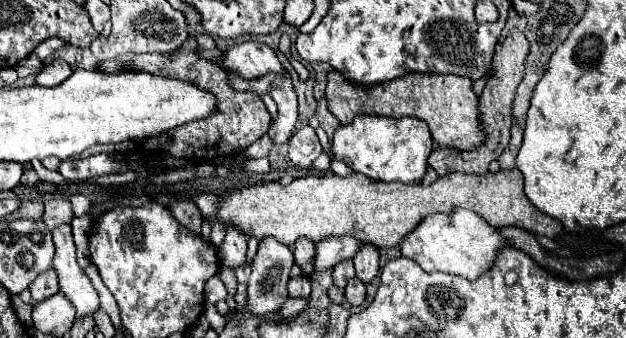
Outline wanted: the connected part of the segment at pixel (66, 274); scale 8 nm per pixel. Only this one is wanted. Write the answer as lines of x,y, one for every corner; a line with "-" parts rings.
71,224
57,226
55,230
51,230
51,234
53,234
53,244
55,244
53,268
59,274
61,292
73,302
77,310
77,318
93,314
99,308
99,296
93,290
89,278
77,266

